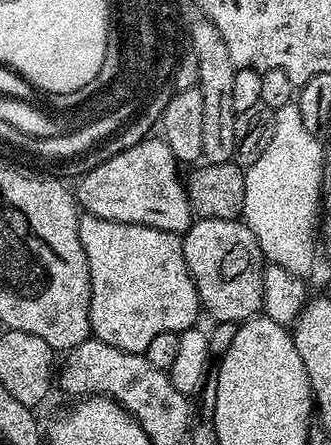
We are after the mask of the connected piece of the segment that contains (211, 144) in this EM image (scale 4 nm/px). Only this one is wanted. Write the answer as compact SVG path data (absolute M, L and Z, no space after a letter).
M197 19L193 30L189 33L192 52L199 59L199 79L197 84L203 95L203 151L202 158L208 164L218 165L233 160L235 151L235 99L231 94L235 91L235 66L227 55L227 47L219 35L219 31L210 21Z

